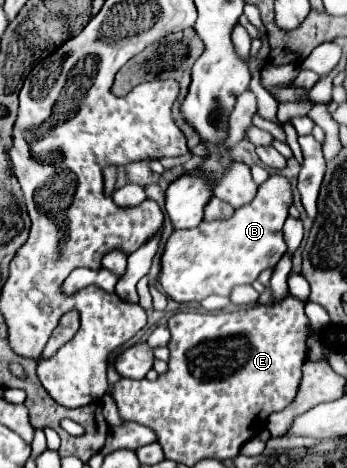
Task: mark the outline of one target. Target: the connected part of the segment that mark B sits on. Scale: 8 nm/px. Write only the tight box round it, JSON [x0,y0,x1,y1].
[159,174,291,302]

